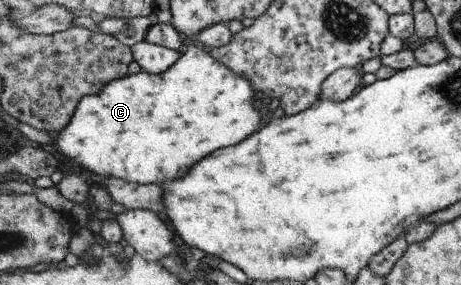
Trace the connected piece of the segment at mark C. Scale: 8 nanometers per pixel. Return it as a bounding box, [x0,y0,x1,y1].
[49,45,261,184]

